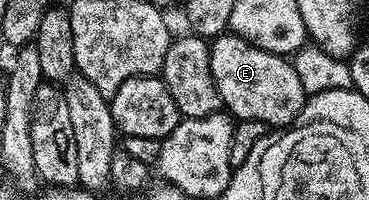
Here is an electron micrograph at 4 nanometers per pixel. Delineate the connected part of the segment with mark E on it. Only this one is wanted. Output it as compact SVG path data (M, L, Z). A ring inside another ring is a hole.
M223 33L210 43L210 64L222 106L235 120L251 119L266 123L270 129L286 129L302 112L308 96L289 58L253 47L239 35Z

